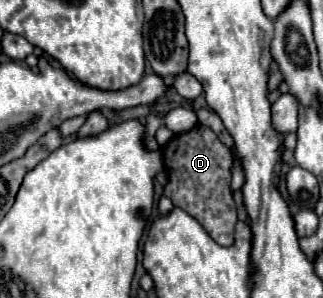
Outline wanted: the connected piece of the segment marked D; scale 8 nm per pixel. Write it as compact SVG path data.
M197 125L187 133L175 135L163 147L163 161L169 175L169 185L165 185L163 191L165 197L169 197L175 207L195 217L219 245L233 245L237 207L231 195L231 149L225 147L211 129Z

